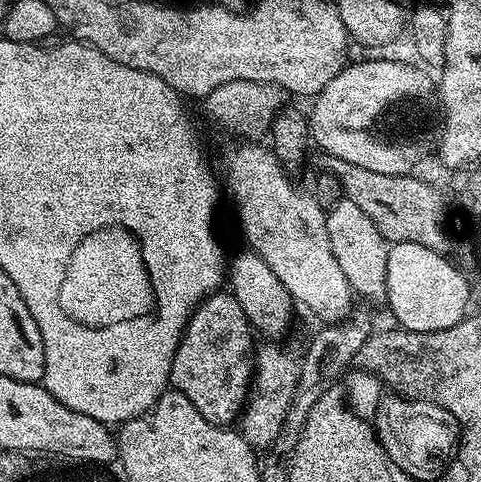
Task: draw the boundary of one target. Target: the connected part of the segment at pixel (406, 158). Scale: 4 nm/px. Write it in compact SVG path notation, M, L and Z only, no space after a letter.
M363 60L360 64L348 63L342 68L314 97L315 104L309 108L309 136L319 143L324 152L337 158L345 158L345 162L353 162L353 166L362 166L365 170L373 170L376 174L397 174L405 176L414 173L415 154L409 154L405 146L389 146L379 140L363 140L363 126L367 126L373 116L391 100L405 94L429 94L432 81L423 77L411 64L402 64L399 60Z

